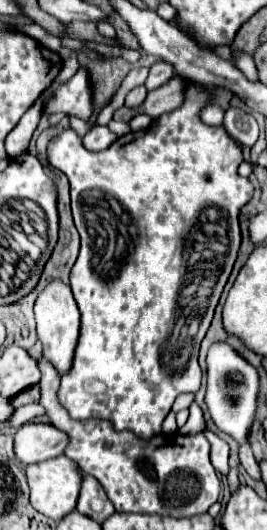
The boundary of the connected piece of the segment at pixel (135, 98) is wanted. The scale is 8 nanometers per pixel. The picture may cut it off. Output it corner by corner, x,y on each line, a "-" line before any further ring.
145,86
133,88
133,90
127,94
127,98
125,98
125,106
127,106
127,108
139,108
139,106
143,104
143,100
145,100
145,94
147,94

